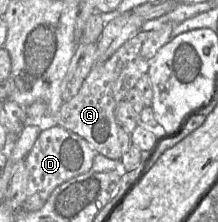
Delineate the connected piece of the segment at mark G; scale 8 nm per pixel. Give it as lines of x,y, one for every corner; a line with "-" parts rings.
165,24
158,30
139,31
107,60
93,66
78,93
62,104
56,115
57,125
83,137
99,154
113,160
121,159
132,143
130,134
116,121
115,109
140,77
148,72
150,61
157,51
172,40
174,25

